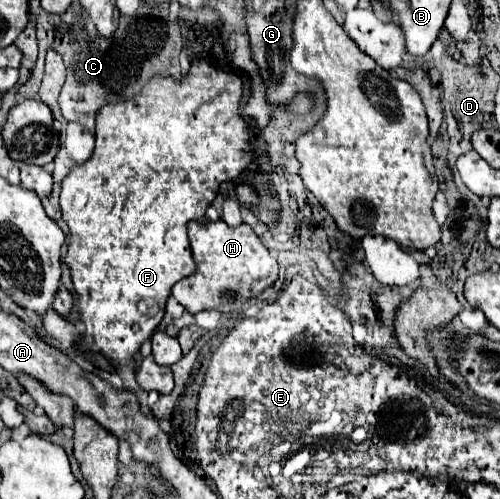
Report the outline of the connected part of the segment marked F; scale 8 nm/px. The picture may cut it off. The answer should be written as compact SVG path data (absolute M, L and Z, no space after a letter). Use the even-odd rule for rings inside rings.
M194 59L190 65L190 71L186 77L174 79L170 75L156 75L148 81L142 91L126 101L116 101L110 105L104 105L98 115L96 115L96 149L92 157L80 165L74 165L66 179L62 181L62 193L60 193L60 211L62 219L70 227L70 245L68 245L68 255L66 263L70 265L72 271L72 283L78 295L78 311L80 319L86 325L86 331L82 335L82 341L78 343L80 353L102 353L110 361L126 363L132 359L132 355L140 349L140 345L154 335L158 329L162 317L164 317L164 307L166 299L170 295L170 289L176 281L188 277L194 273L194 259L192 251L188 245L188 235L186 235L186 225L190 219L204 217L206 209L214 201L220 183L236 179L256 157L256 149L250 143L250 133L248 133L248 121L242 115L240 101L242 101L244 85L240 75L233 72L226 72L219 67L207 62L204 59Z

